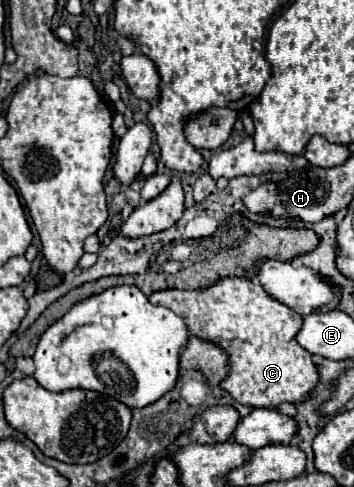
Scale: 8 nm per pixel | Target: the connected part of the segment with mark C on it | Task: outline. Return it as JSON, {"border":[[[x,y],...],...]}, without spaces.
{"border":[[[227,277],[227,279],[219,279],[217,283],[213,283],[209,287],[193,289],[193,291],[179,291],[179,289],[155,291],[149,297],[149,301],[153,305],[169,307],[171,311],[175,311],[187,323],[189,337],[199,337],[203,341],[209,341],[209,343],[225,349],[225,353],[229,355],[229,373],[219,383],[219,387],[243,405],[273,409],[279,403],[305,401],[309,391],[315,387],[315,383],[319,379],[317,367],[315,367],[311,355],[303,347],[299,347],[295,341],[295,335],[301,327],[301,315],[297,315],[283,303],[271,299],[257,281],[243,279],[243,277]]]}

